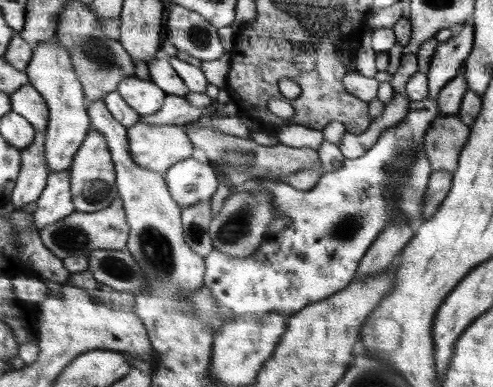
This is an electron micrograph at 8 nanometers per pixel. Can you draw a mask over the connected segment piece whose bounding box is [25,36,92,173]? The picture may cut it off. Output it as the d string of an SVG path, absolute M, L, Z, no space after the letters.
M57 36L33 46L33 53L25 68L29 83L41 91L49 105L49 127L46 130L44 150L50 173L60 173L72 168L78 150L92 130L81 79L73 67L73 59Z

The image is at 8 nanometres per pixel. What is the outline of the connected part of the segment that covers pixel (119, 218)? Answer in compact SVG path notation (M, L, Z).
M119 197L106 209L93 213L83 213L74 211L61 221L53 222L52 225L45 226L40 232L41 241L53 252L57 258L62 260L79 255L88 256L90 251L97 249L123 250L128 244L130 226L128 214L126 213L124 202Z

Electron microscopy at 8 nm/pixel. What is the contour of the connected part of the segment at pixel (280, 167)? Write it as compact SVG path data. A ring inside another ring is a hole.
M187 125L184 126L190 141L193 145L193 152L191 158L197 159L201 163L209 163L220 176L221 180L230 182L234 186L246 183L247 181L258 179L258 177L282 177L287 174L294 174L297 170L303 168L320 168L321 162L318 154L314 149L308 147L291 148L278 144L276 146L259 146L248 137L238 137L230 134L222 134L216 132L214 128L196 128L196 130L187 130Z

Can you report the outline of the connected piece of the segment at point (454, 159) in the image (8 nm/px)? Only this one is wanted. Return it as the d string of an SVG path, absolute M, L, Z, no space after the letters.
M457 115L436 117L424 137L424 152L433 171L453 172L457 169L459 154L468 141L470 127L460 122Z

